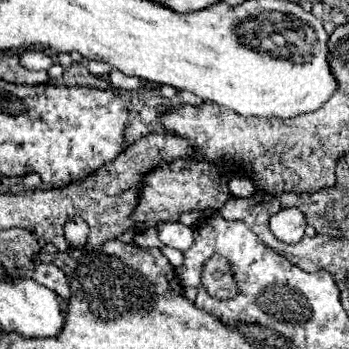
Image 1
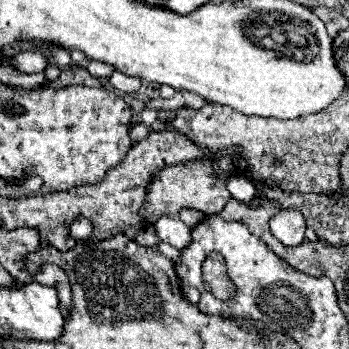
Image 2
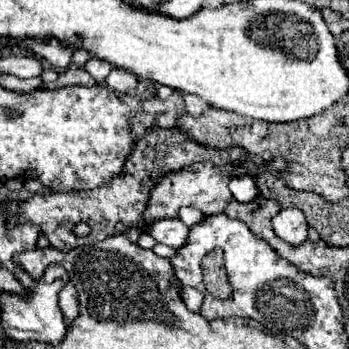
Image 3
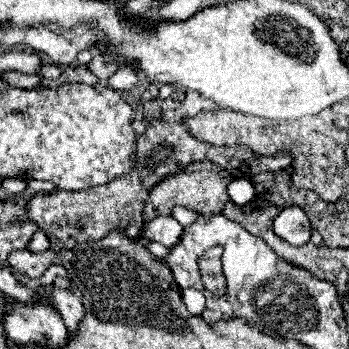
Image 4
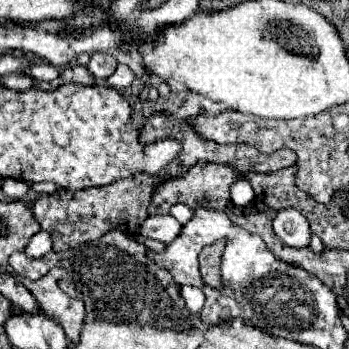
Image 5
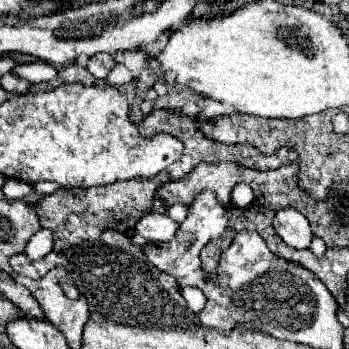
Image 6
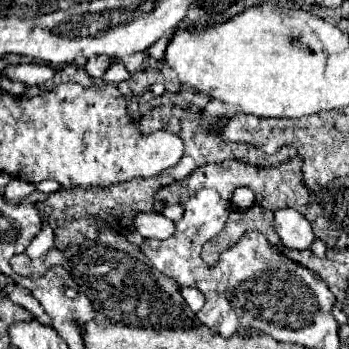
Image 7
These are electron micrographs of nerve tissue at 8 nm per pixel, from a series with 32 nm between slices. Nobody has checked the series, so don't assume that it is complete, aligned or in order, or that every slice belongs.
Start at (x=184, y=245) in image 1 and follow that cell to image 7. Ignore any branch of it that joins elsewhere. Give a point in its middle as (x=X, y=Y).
(x=149, y=225)

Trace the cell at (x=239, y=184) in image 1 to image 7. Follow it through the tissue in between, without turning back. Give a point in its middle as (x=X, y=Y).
(x=244, y=198)

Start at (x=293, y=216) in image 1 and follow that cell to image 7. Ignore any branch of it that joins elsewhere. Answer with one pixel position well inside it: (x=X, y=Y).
(x=295, y=230)

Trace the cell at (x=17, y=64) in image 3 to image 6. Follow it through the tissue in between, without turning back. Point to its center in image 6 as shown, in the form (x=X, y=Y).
(x=0, y=66)

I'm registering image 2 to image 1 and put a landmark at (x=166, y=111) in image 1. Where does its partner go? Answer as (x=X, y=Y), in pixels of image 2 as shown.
(x=166, y=112)

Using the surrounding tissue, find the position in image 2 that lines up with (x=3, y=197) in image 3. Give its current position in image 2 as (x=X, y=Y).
(x=3, y=198)

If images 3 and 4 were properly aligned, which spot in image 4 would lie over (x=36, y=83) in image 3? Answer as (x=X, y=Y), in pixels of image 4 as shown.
(x=40, y=79)

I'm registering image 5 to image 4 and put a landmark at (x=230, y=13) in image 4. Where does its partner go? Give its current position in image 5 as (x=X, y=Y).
(x=228, y=14)

